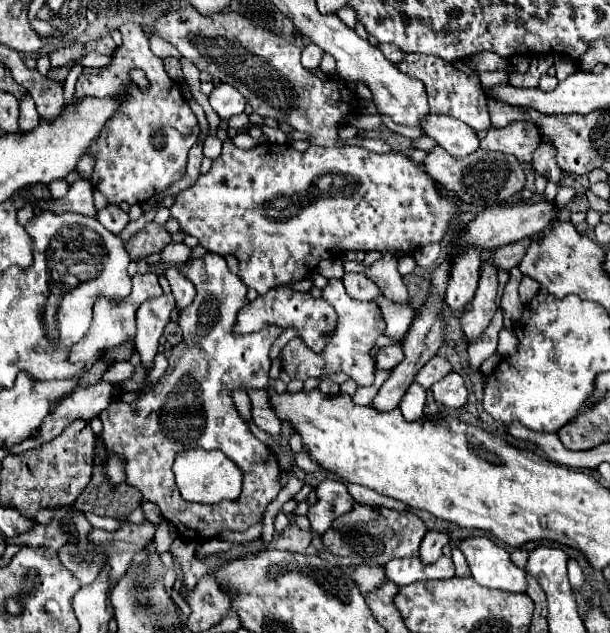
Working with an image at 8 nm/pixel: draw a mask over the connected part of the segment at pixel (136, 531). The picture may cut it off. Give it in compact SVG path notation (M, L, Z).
M150 521L144 523L122 523L122 527L118 531L104 531L104 529L92 529L90 535L86 539L80 539L78 543L68 543L66 547L62 547L60 561L62 565L80 579L82 585L88 585L94 581L96 573L100 571L102 565L110 565L110 585L114 585L130 567L130 561L134 557L136 551L140 551L146 545L146 539L150 539L154 535L156 527Z

